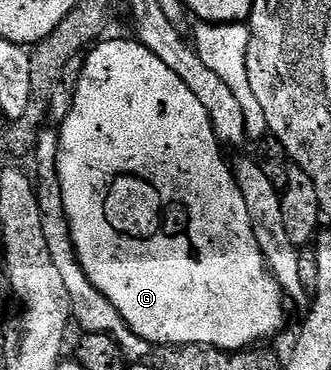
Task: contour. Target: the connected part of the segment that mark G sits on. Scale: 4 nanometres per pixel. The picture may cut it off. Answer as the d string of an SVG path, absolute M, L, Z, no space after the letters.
M103 40L90 50L78 79L78 88L74 90L73 106L60 125L62 151L56 176L63 190L62 198L70 220L78 261L91 283L109 299L116 311L120 311L130 330L150 342L151 346L211 345L213 349L231 351L245 351L257 346L257 341L266 341L281 331L286 321L287 302L278 281L266 266L262 248L250 222L248 203L234 177L231 162L226 162L222 154L224 149L214 134L208 111L190 90L188 83L184 83L184 79L180 79L180 75L176 75L176 71L164 63L164 59L156 59L156 55L152 55L152 51L148 51L148 47L144 47L141 41L110 40Z

